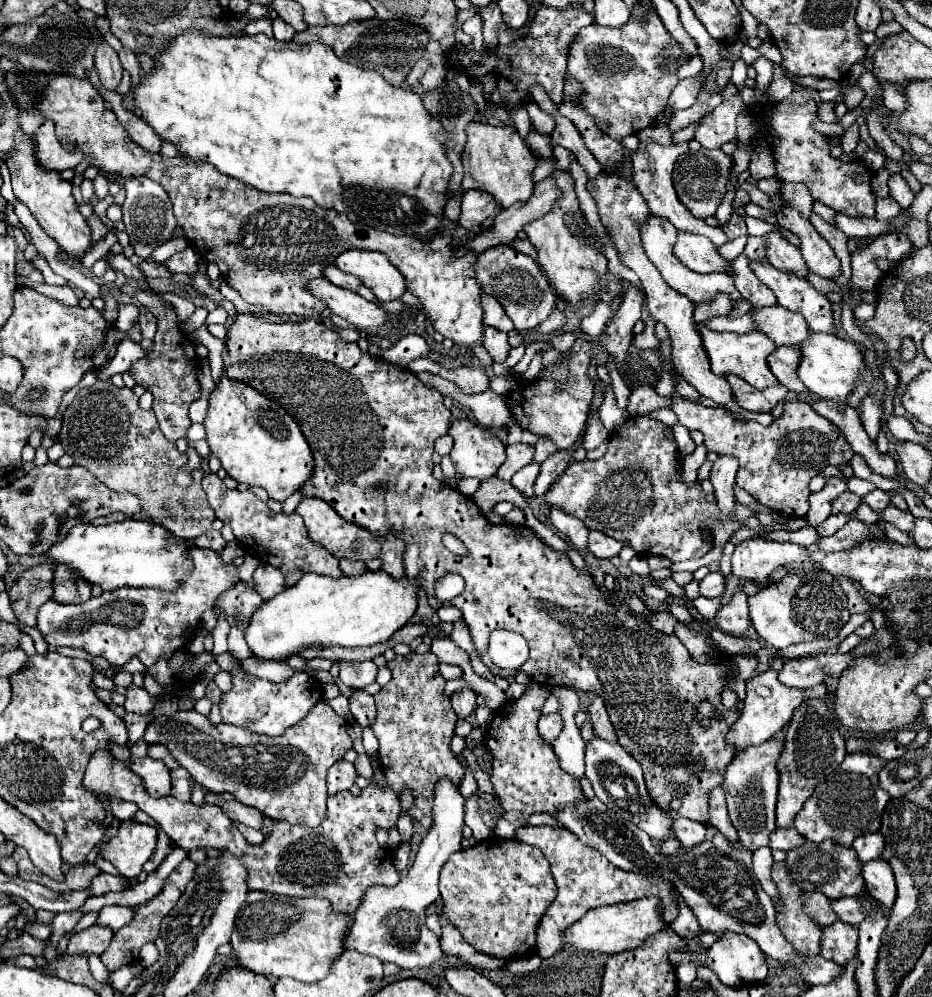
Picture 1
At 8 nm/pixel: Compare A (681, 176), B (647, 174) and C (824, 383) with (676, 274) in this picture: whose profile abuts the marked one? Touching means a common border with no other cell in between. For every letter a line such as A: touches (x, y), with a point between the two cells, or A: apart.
A: apart
B: touches (665, 221)
C: apart

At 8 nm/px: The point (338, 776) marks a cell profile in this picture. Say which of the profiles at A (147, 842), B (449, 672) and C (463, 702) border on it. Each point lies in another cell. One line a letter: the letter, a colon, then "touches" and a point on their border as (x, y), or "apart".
A: apart
B: apart
C: apart

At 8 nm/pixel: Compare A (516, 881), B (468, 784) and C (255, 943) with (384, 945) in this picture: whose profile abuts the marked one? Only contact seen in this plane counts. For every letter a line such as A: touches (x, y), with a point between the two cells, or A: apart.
A: touches (442, 868)
B: touches (461, 792)
C: touches (349, 932)

